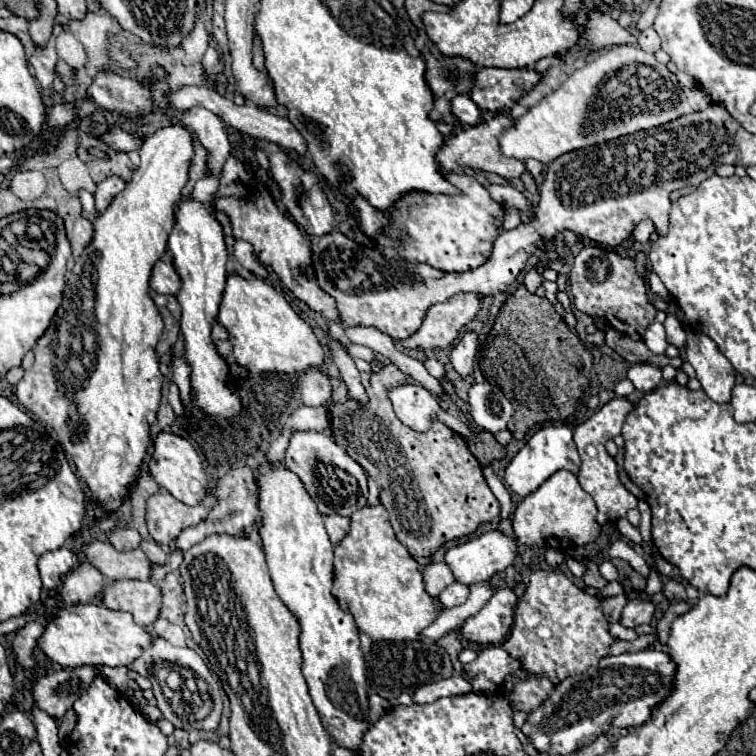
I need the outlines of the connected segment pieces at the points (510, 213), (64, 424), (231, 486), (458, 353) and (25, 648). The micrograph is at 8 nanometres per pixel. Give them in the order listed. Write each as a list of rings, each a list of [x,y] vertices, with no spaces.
[[[506,208],[503,221],[503,228],[505,228],[506,230],[511,230],[513,228],[516,228],[520,223],[520,211],[514,208]]]
[[[179,124],[165,126],[143,142],[139,156],[141,156],[141,164],[133,172],[133,178],[127,184],[127,188],[121,194],[117,194],[109,204],[109,208],[103,214],[99,214],[99,218],[95,220],[95,238],[91,246],[87,246],[73,264],[67,282],[67,286],[79,288],[83,286],[83,280],[91,280],[91,286],[95,290],[95,316],[99,324],[97,326],[99,352],[97,352],[95,370],[89,374],[89,378],[83,384],[61,388],[61,384],[57,384],[55,380],[53,348],[51,348],[55,332],[49,330],[35,348],[33,366],[25,370],[25,376],[15,386],[17,388],[15,394],[19,402],[35,416],[39,416],[41,422],[49,424],[57,432],[63,450],[73,458],[81,478],[87,482],[89,490],[93,492],[93,498],[99,500],[109,512],[121,506],[123,496],[137,480],[141,460],[147,452],[147,446],[151,444],[149,428],[155,422],[157,406],[161,400],[163,376],[159,372],[159,358],[155,354],[155,346],[163,330],[163,320],[149,296],[149,276],[153,264],[165,252],[169,232],[175,224],[175,206],[181,198],[181,188],[187,182],[187,168],[193,156],[193,136],[187,128]]]
[[[233,468],[229,470],[225,476],[221,476],[215,486],[213,492],[217,496],[217,504],[213,506],[213,510],[209,512],[209,516],[193,526],[193,528],[185,528],[185,532],[181,532],[181,536],[177,536],[177,540],[173,540],[171,550],[189,550],[191,546],[199,544],[205,536],[215,534],[215,532],[227,532],[227,534],[239,534],[243,532],[247,526],[255,524],[257,516],[259,516],[259,508],[257,508],[257,486],[253,480],[253,470],[251,468]]]
[[[465,330],[461,334],[461,340],[455,344],[453,352],[451,352],[451,364],[453,368],[461,374],[461,376],[469,376],[473,370],[473,360],[475,360],[475,352],[477,352],[477,340],[479,334],[475,330]]]
[[[41,616],[37,622],[27,624],[25,628],[21,628],[21,630],[17,632],[15,640],[13,640],[13,650],[15,650],[17,660],[19,660],[19,664],[21,664],[23,668],[35,666],[35,660],[33,660],[33,654],[31,654],[31,652],[33,652],[33,648],[37,646],[37,640],[39,640],[39,636],[41,636],[41,632],[43,632],[45,622],[47,622],[47,618]]]

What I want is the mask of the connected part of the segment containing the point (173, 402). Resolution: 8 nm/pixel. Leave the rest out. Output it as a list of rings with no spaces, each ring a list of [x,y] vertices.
[[[169,384],[168,402],[177,416],[183,416],[183,405],[179,397],[179,390],[176,384]]]

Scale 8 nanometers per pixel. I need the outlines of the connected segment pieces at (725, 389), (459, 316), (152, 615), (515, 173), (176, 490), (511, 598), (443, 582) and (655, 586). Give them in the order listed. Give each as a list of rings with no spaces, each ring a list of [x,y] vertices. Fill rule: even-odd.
[[[687,332],[685,352],[687,362],[695,368],[705,394],[715,402],[729,402],[737,372],[717,344],[701,332]]]
[[[461,294],[453,296],[453,300],[435,304],[429,308],[421,330],[417,330],[411,338],[403,340],[403,346],[409,350],[429,352],[433,348],[447,348],[459,336],[459,332],[477,316],[481,310],[481,296]]]
[[[119,580],[103,590],[101,602],[109,610],[129,612],[133,620],[145,628],[159,618],[161,588],[151,580]]]
[[[497,116],[497,118],[491,118],[489,122],[483,122],[479,126],[469,126],[467,130],[463,128],[459,134],[455,136],[449,136],[445,138],[441,150],[437,152],[437,164],[445,170],[445,172],[457,172],[465,166],[473,168],[473,170],[483,170],[483,172],[493,172],[493,174],[499,174],[503,178],[519,178],[523,172],[525,172],[525,164],[519,162],[519,160],[511,160],[511,158],[505,158],[501,152],[499,152],[499,146],[497,146],[497,138],[501,136],[503,128],[507,128],[509,124],[513,122],[511,116]]]
[[[161,432],[153,442],[153,454],[147,464],[149,464],[149,472],[155,478],[155,482],[179,502],[187,506],[197,506],[207,496],[207,476],[203,472],[201,458],[197,456],[195,448],[187,440],[171,432]]]
[[[499,588],[483,606],[483,610],[479,610],[471,620],[465,620],[465,624],[459,628],[459,634],[469,642],[499,646],[513,624],[515,604],[517,596],[513,590]]]
[[[439,562],[439,564],[427,564],[423,568],[423,582],[425,582],[425,590],[429,596],[439,596],[449,584],[455,582],[451,570],[447,568],[445,562]]]
[[[651,568],[651,576],[647,578],[645,596],[647,596],[647,598],[651,598],[651,596],[655,596],[657,592],[661,592],[661,588],[663,588],[663,584],[661,584],[661,578],[659,578],[657,570],[655,570],[655,568]]]

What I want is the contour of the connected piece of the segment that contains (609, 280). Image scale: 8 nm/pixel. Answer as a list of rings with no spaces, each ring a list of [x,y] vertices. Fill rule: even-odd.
[[[585,246],[573,260],[569,282],[573,304],[579,312],[607,318],[617,332],[633,340],[643,338],[645,328],[653,322],[657,314],[657,310],[647,300],[647,288],[645,282],[637,276],[635,262],[631,258],[621,258],[613,250],[601,246]]]

